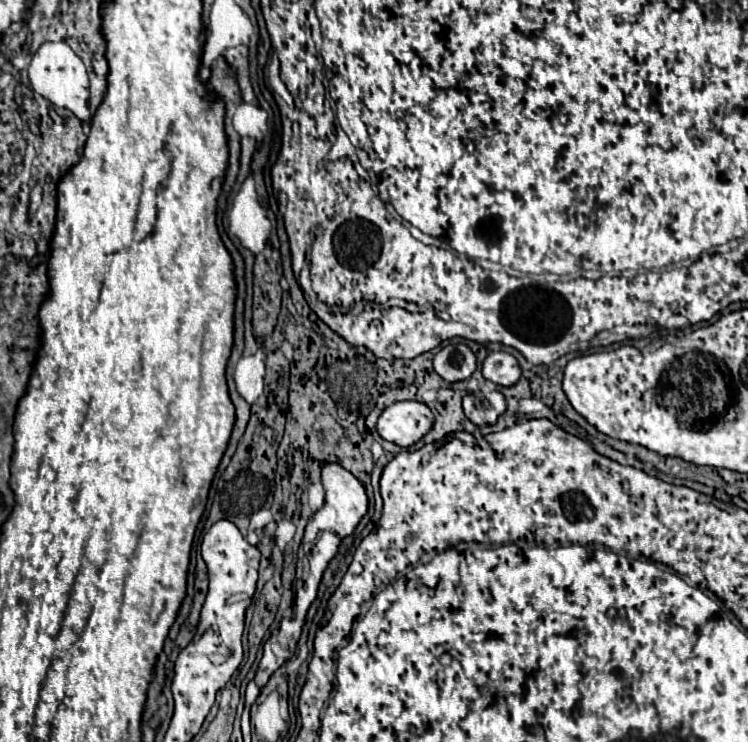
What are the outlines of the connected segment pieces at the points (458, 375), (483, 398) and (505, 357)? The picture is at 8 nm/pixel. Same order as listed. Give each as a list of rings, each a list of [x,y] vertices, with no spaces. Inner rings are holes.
[[[448,344],[434,356],[434,370],[446,382],[460,382],[474,374],[476,356],[466,344]]]
[[[498,390],[472,392],[464,398],[464,414],[476,426],[494,426],[506,412],[506,400]]]
[[[492,352],[482,364],[482,374],[486,380],[494,384],[510,388],[520,380],[520,366],[512,354]]]

